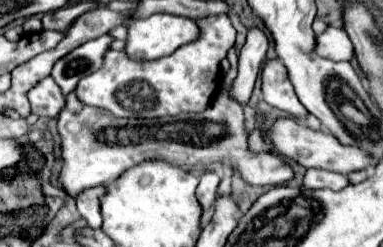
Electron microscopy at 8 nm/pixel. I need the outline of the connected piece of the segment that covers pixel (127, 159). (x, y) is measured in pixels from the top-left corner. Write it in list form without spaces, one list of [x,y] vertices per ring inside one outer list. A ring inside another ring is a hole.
[[[234,47],[228,51],[227,59],[230,62],[231,71],[229,71],[229,75],[225,75],[223,91],[215,97],[213,105],[209,105],[201,113],[181,113],[177,117],[159,117],[159,119],[117,119],[117,117],[113,117],[101,109],[81,105],[81,101],[77,101],[75,93],[69,93],[65,97],[67,99],[65,107],[61,109],[61,113],[57,117],[57,131],[61,137],[61,161],[63,161],[61,171],[59,171],[59,183],[61,183],[63,191],[69,197],[77,197],[81,191],[85,191],[89,187],[99,187],[99,185],[105,185],[105,183],[117,179],[125,169],[129,169],[129,167],[133,167],[139,161],[145,161],[149,157],[157,157],[157,159],[169,161],[173,165],[197,165],[197,163],[229,161],[229,165],[233,165],[247,183],[261,185],[261,187],[263,185],[273,187],[273,185],[281,185],[281,183],[289,181],[293,177],[293,171],[277,155],[273,155],[273,153],[249,153],[247,151],[247,133],[243,127],[243,109],[233,99],[229,99],[229,85],[237,73],[238,65],[238,55]],[[113,133],[117,135],[115,141],[107,141],[107,137]]]

